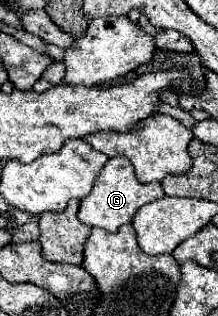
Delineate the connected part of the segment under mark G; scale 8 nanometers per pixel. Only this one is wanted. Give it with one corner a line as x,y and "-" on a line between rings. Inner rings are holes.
114,156
110,158
104,168
100,170
100,174
94,180
92,192
80,200
80,210
78,210
78,218
80,222
88,224
88,226
98,226
98,228
106,228
108,232
116,232
122,224
130,222
134,218
134,214
148,202
158,200
164,196
164,190
158,182
152,184
140,184
136,180
134,174
134,166
128,162
128,158
124,156

